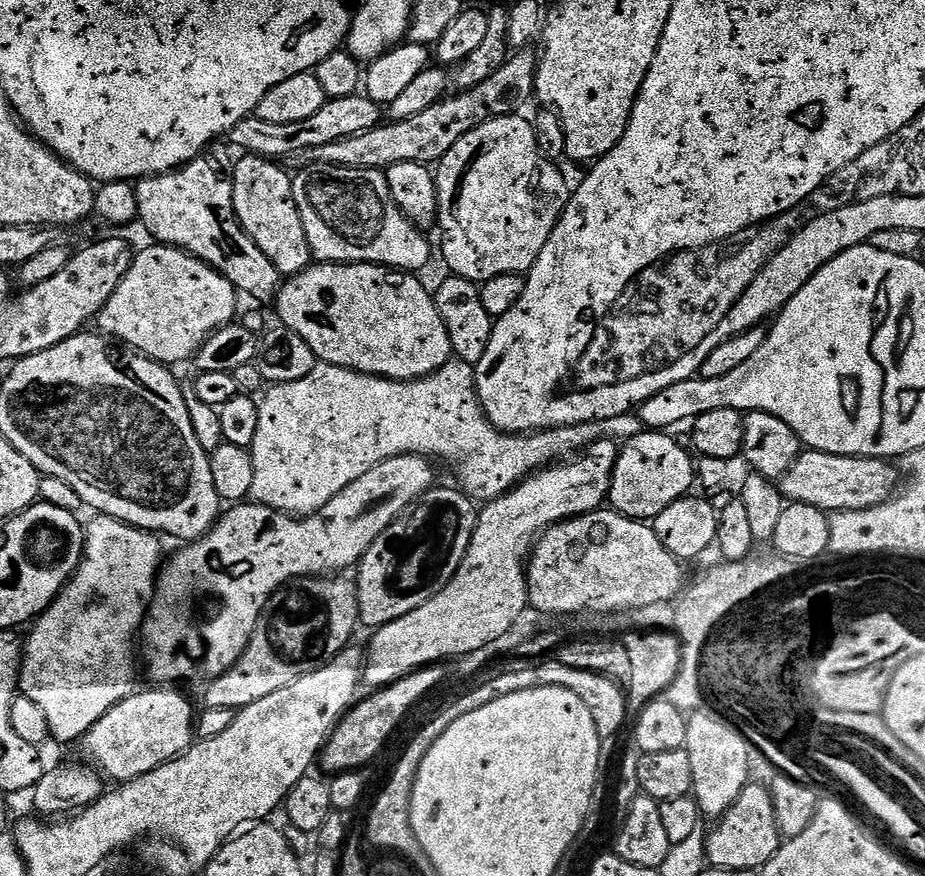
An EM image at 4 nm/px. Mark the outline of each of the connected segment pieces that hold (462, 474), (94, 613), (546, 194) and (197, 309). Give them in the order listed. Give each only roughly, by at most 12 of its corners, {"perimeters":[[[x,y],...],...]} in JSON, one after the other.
{"perimeters":[[[320,362],[259,401],[251,499],[312,516],[395,456],[497,500],[639,415],[500,432],[473,365]],[[97,515],[19,691],[79,742],[136,684],[159,535]],[[488,120],[434,172],[447,271],[530,271],[568,204],[533,121]],[[181,248],[135,253],[98,317],[165,366],[233,323],[236,287]]]}

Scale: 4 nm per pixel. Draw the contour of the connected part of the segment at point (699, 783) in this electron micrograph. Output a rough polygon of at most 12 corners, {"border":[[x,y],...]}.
{"border":[[723,715],[688,716],[684,747],[701,817],[750,783],[749,741]]}

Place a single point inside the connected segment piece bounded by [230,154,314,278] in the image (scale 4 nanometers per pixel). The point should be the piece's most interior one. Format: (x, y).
(263, 201)

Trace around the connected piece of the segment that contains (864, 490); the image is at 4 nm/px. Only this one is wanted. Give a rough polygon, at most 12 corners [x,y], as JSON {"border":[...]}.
{"border":[[801,451],[778,487],[825,514],[887,504],[887,459]]}

